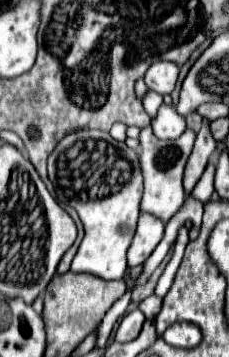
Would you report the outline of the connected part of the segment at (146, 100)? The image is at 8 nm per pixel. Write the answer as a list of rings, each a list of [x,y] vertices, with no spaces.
[[[147,91],[145,95],[143,95],[143,107],[145,107],[145,111],[153,117],[153,113],[159,109],[159,105],[163,103],[163,97],[159,95],[159,93],[155,93],[155,91]]]

